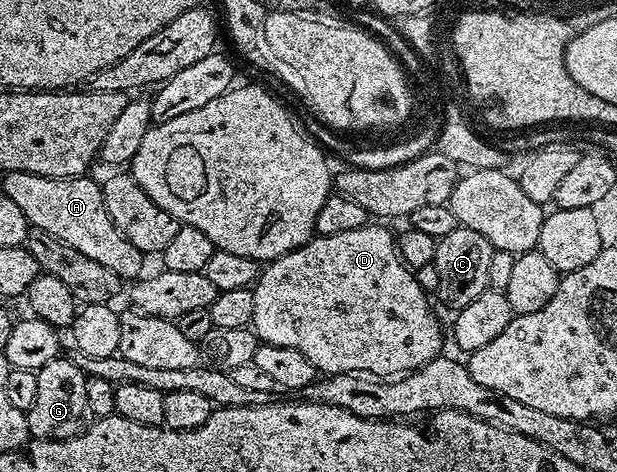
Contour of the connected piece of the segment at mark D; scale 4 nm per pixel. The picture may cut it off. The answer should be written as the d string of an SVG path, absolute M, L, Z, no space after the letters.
M368 223L356 231L342 231L340 235L328 235L327 237L315 235L305 245L269 262L259 272L258 279L252 286L254 298L252 299L250 325L259 342L272 347L290 347L295 351L300 351L310 360L312 367L316 367L319 374L322 375L331 373L365 373L371 377L397 379L405 374L416 372L420 367L424 367L424 363L439 357L443 352L442 325L438 322L438 317L434 314L434 309L430 306L430 301L426 298L426 293L422 290L421 283L414 278L417 277L415 270L402 262L395 234L393 232L390 234L382 225L385 224Z

